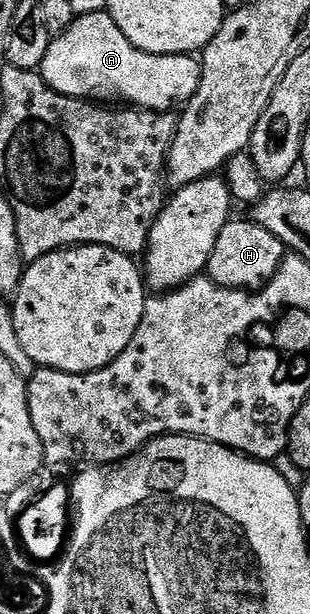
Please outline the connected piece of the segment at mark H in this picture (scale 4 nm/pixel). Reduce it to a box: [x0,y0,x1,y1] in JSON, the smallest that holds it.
[206,221,285,289]

